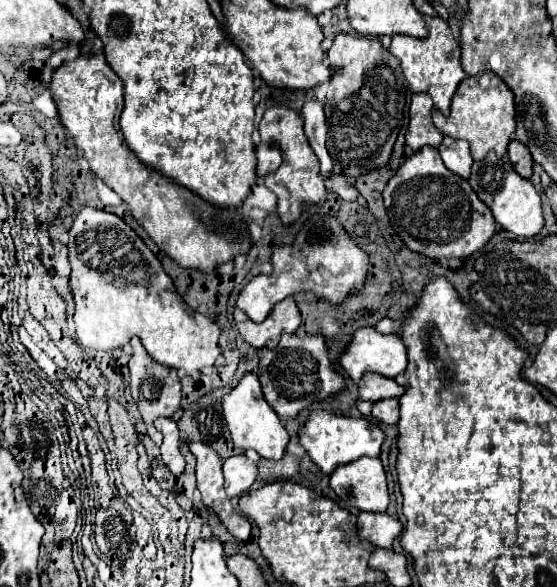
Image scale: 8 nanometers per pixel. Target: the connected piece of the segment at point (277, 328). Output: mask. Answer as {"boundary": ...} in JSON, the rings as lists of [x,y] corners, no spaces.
{"boundary":[[[286,297],[284,301],[280,301],[272,309],[272,313],[262,323],[254,323],[238,307],[234,309],[234,321],[236,321],[240,335],[244,337],[244,341],[248,345],[252,345],[254,349],[260,349],[260,347],[272,349],[280,341],[282,333],[296,333],[298,331],[300,311],[298,311],[294,299]]]}

